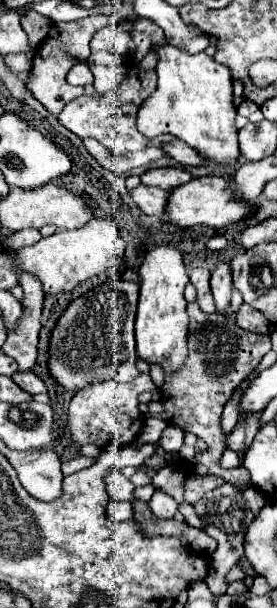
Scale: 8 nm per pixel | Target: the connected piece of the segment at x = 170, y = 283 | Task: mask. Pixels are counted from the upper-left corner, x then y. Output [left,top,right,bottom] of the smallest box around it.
[135,245,189,371]

